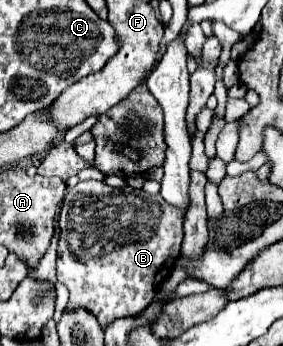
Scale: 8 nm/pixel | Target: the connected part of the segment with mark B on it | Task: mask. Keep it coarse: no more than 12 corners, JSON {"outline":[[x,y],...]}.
{"outline":[[79,181],[57,281],[101,329],[141,313],[181,249],[161,195]]}

